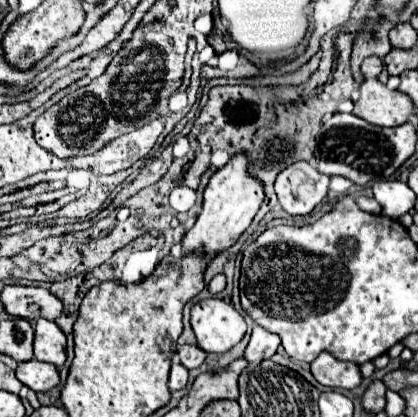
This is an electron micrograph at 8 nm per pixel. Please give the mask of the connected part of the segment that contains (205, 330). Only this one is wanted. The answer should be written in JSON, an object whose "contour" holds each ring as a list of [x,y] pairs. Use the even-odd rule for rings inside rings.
{"contour":[[[208,298],[194,304],[190,322],[198,348],[206,354],[228,352],[246,334],[246,322],[240,312],[220,298]]]}

